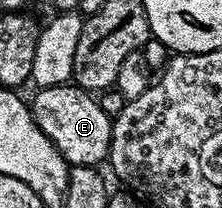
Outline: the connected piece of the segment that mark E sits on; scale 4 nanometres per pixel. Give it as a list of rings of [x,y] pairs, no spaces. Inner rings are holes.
[[[66,82],[60,85],[52,85],[51,88],[37,88],[33,92],[34,100],[29,100],[28,106],[36,125],[56,145],[56,149],[65,157],[70,167],[98,167],[107,162],[110,153],[110,140],[114,138],[114,129],[112,126],[111,112],[106,112],[100,104],[97,103],[95,96],[89,91],[85,91],[73,82]]]

